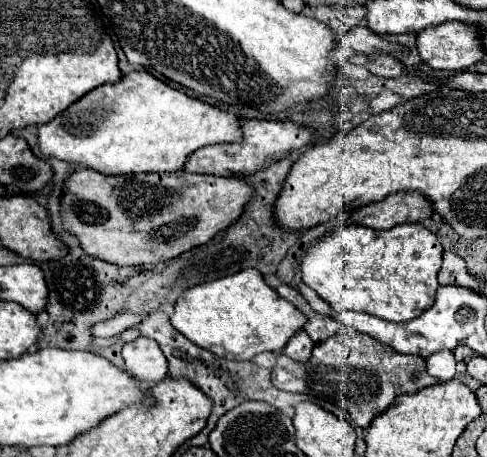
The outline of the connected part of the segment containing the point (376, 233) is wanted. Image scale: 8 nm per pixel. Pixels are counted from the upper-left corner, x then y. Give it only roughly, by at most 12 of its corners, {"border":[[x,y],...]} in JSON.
{"border":[[349,224],[299,256],[337,312],[391,322],[435,302],[443,246],[421,224]]}

